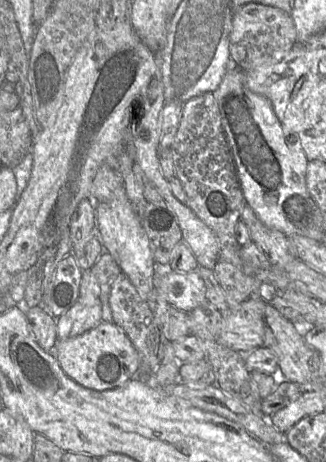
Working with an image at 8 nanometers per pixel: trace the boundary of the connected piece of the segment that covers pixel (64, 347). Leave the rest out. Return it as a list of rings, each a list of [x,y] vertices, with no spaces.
[[[101,321],[83,334],[57,343],[55,356],[68,377],[83,387],[97,391],[120,387],[135,378],[141,369],[138,351],[112,321]]]

